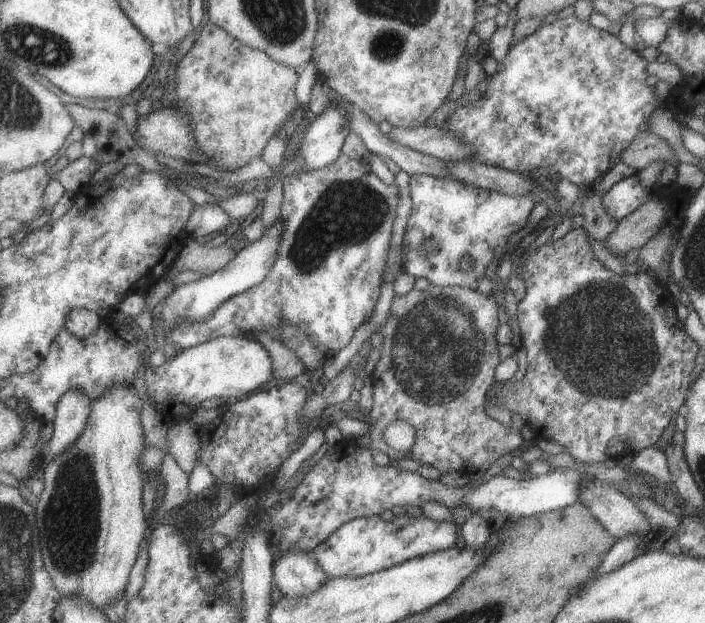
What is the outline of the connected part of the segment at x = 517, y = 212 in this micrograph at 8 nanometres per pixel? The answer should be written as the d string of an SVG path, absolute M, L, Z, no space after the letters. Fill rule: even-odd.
M415 174L411 179L410 194L412 195L412 200L414 202L412 213L409 217L408 227L406 228L406 240L408 242L407 256L404 262L404 271L409 274L416 276L416 278L427 278L432 284L438 285L439 287L455 287L455 286L465 286L474 287L477 289L477 282L483 276L488 274L488 266L494 262L494 260L502 259L506 256L506 252L510 246L511 238L514 233L518 233L522 230L524 226L528 226L528 218L530 214L534 212L536 204L541 202L537 195L531 195L530 197L519 197L504 194L500 191L491 191L488 189L481 189L480 187L462 182L460 179L441 179L432 175L419 175ZM470 256L473 259L474 266L471 269L467 269L464 266L465 257Z

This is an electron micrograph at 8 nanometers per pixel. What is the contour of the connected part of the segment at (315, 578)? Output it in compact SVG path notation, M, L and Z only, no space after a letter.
M286 553L275 569L278 588L284 596L295 599L316 594L332 578L318 558L310 553Z

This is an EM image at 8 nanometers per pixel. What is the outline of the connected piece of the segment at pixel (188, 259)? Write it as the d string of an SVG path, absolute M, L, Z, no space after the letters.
M192 238L179 253L176 266L181 272L193 270L209 276L216 274L220 269L224 270L238 256L238 253L227 245L221 245L216 249L204 248L203 244Z

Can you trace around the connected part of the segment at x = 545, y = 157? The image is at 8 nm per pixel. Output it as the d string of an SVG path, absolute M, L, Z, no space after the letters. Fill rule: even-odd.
M576 14L543 26L535 35L522 40L521 43L512 47L507 61L504 64L499 63L499 69L491 80L488 92L482 94L482 100L477 103L463 104L446 121L444 128L464 137L465 141L475 148L477 160L483 163L504 167L530 176L537 170L538 173L553 182L557 182L558 179L551 179L549 178L550 175L569 180L586 190L587 186L596 182L598 176L604 176L604 172L612 166L612 162L620 156L620 152L624 152L625 146L630 145L640 132L650 131L647 120L652 112L658 108L658 104L654 88L645 83L645 78L648 76L645 68L648 62L641 58L636 50L627 48L618 37L610 34L609 31L593 27L588 21L581 20Z

